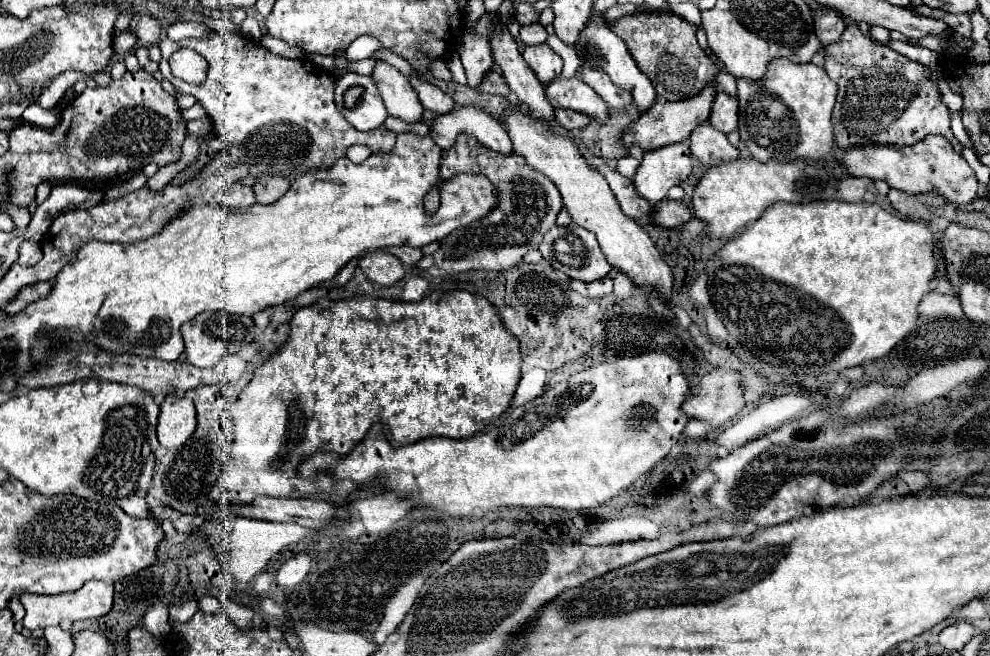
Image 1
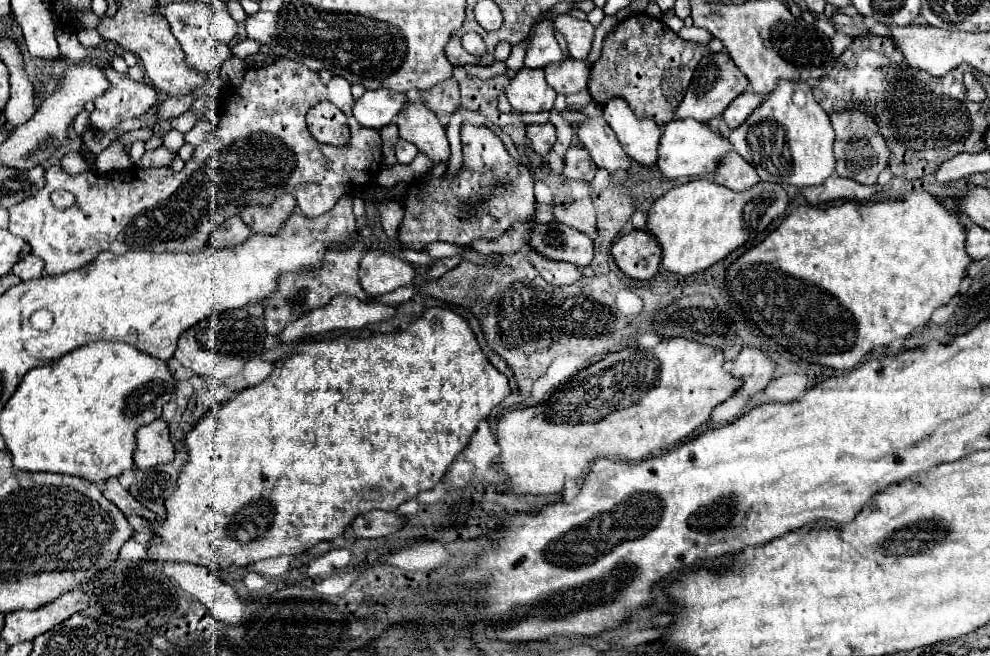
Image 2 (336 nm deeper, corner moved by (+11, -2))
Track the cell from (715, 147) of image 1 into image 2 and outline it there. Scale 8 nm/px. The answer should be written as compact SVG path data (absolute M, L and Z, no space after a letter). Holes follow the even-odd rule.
M729 152L729 156L719 164L715 172L715 182L733 192L743 192L759 184L761 178L757 176L755 168L749 162L737 156L737 152Z

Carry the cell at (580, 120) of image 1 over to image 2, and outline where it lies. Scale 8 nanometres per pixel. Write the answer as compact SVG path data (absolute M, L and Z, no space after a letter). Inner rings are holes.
M551 122L529 124L527 126L527 138L531 142L531 148L539 156L545 156L553 148L553 144L555 144L555 126Z

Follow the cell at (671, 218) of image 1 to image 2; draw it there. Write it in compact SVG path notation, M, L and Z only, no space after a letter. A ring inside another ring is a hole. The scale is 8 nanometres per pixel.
M631 230L615 240L611 256L625 276L633 280L651 280L659 272L661 248L647 230Z

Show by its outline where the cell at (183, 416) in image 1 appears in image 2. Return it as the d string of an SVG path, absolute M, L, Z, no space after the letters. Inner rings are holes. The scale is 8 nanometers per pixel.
M157 418L155 422L139 428L135 444L137 448L133 454L133 462L135 462L135 468L139 470L173 462L175 450L169 440L167 422L163 418Z

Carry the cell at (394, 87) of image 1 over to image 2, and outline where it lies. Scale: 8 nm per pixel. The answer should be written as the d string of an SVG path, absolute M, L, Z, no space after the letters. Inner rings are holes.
M409 102L405 110L397 116L395 124L399 126L399 136L415 144L417 150L427 154L433 164L441 164L449 160L451 152L449 152L445 128L425 104Z

